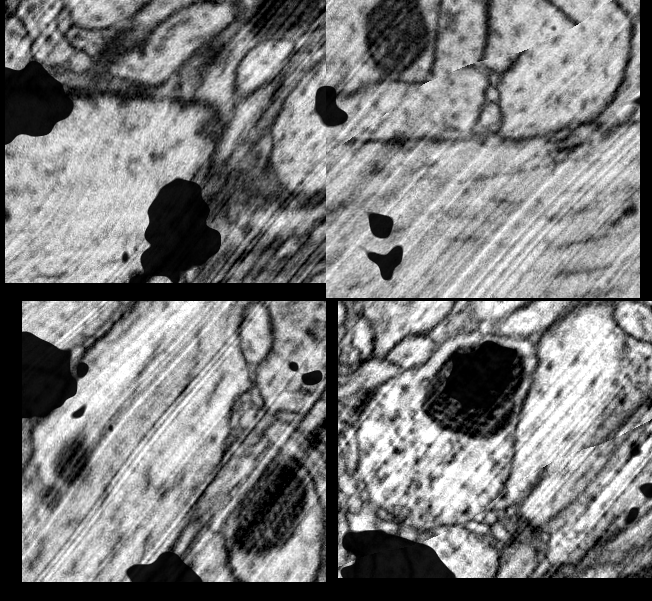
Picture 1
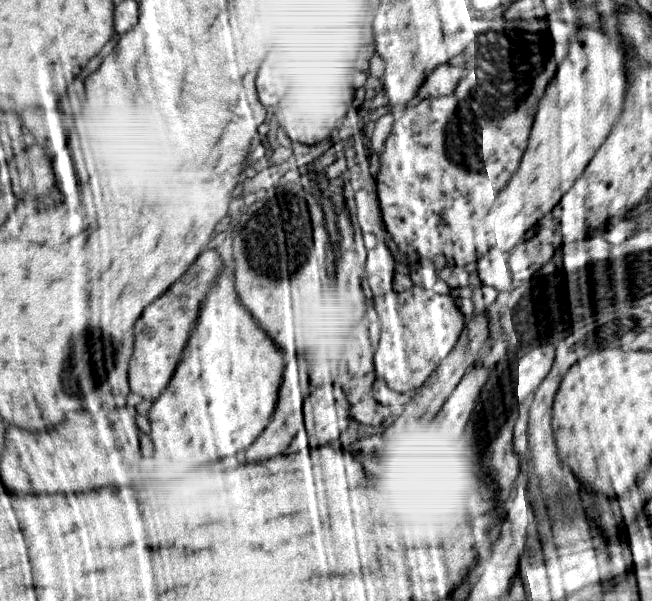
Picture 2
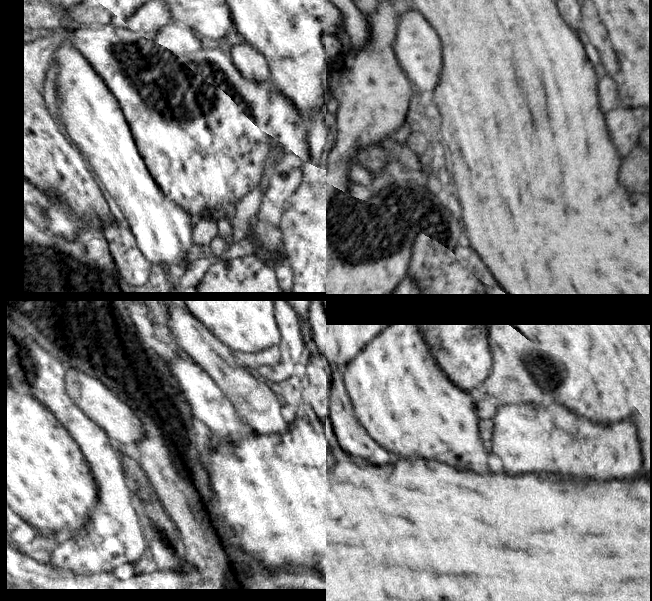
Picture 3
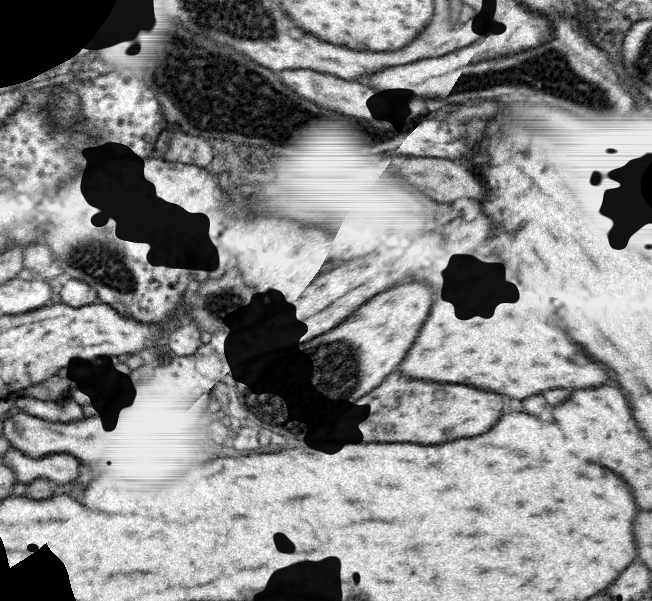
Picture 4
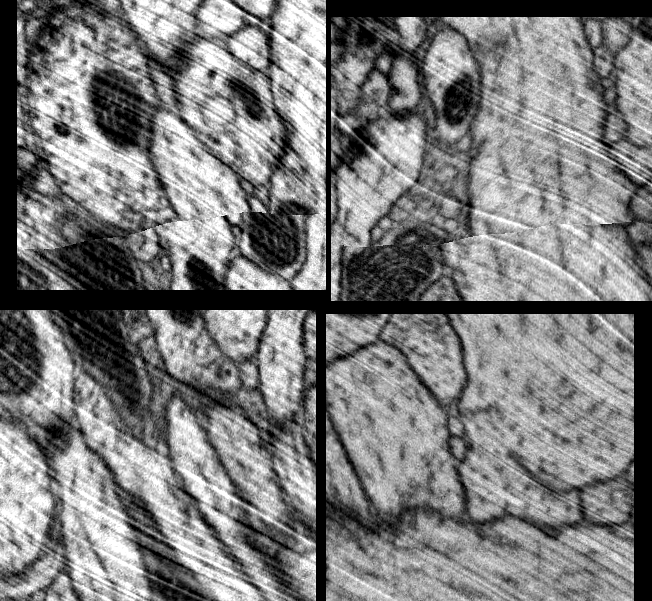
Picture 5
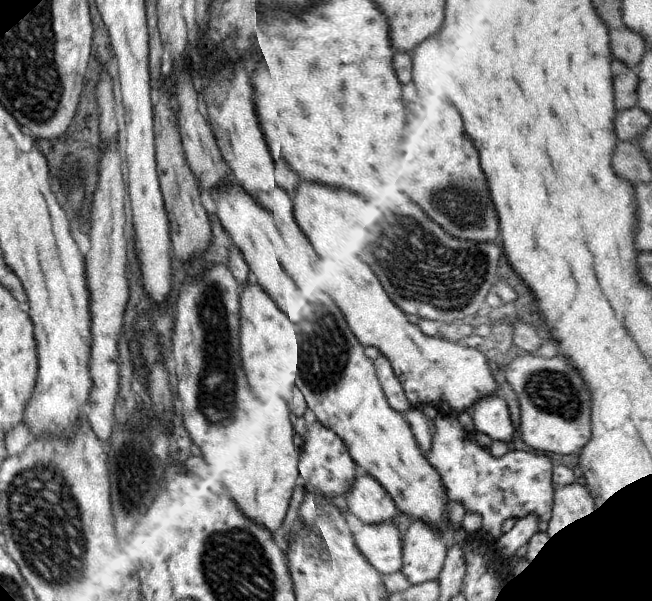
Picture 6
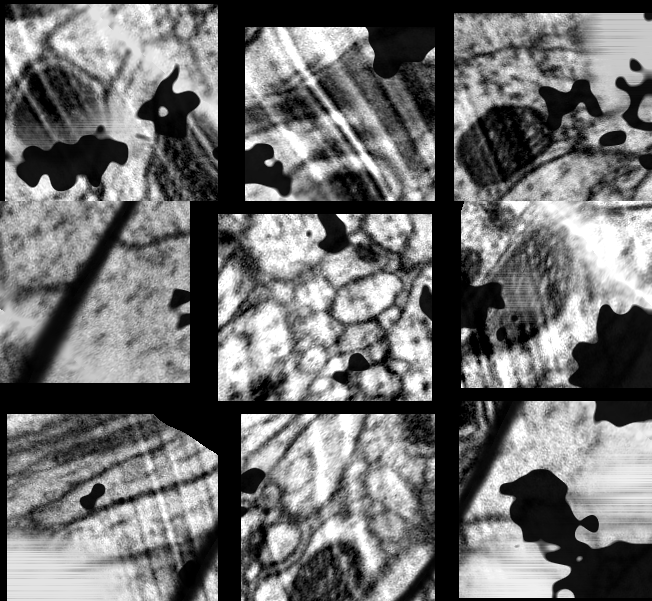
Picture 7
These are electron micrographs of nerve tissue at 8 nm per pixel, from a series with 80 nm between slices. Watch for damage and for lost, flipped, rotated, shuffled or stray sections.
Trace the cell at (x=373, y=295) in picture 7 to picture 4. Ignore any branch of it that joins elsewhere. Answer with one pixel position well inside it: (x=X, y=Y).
(x=16, y=295)

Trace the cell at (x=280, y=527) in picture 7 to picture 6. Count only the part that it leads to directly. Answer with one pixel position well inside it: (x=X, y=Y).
(x=490, y=418)

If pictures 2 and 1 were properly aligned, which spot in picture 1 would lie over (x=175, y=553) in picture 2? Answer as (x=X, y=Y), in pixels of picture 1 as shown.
(x=504, y=215)

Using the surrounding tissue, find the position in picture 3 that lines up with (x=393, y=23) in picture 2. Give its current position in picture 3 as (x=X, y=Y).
(x=310, y=0)

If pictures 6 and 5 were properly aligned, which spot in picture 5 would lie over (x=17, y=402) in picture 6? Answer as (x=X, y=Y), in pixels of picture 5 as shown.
(x=14, y=446)

